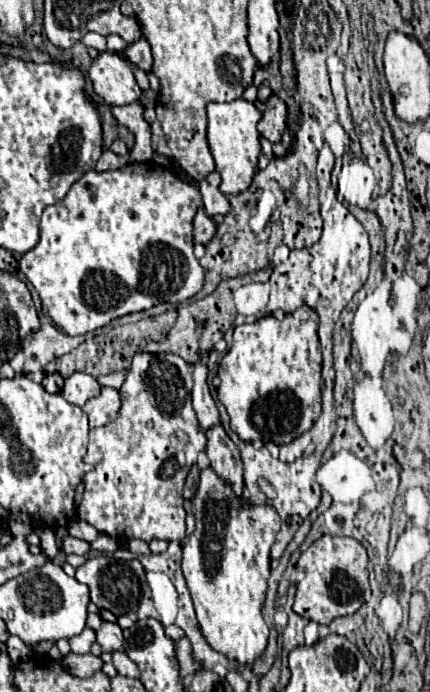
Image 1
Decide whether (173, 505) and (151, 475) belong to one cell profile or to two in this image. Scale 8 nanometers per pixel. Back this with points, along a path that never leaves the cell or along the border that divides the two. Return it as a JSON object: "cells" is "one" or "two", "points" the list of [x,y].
{"cells":"one","points":[[154,504]]}

